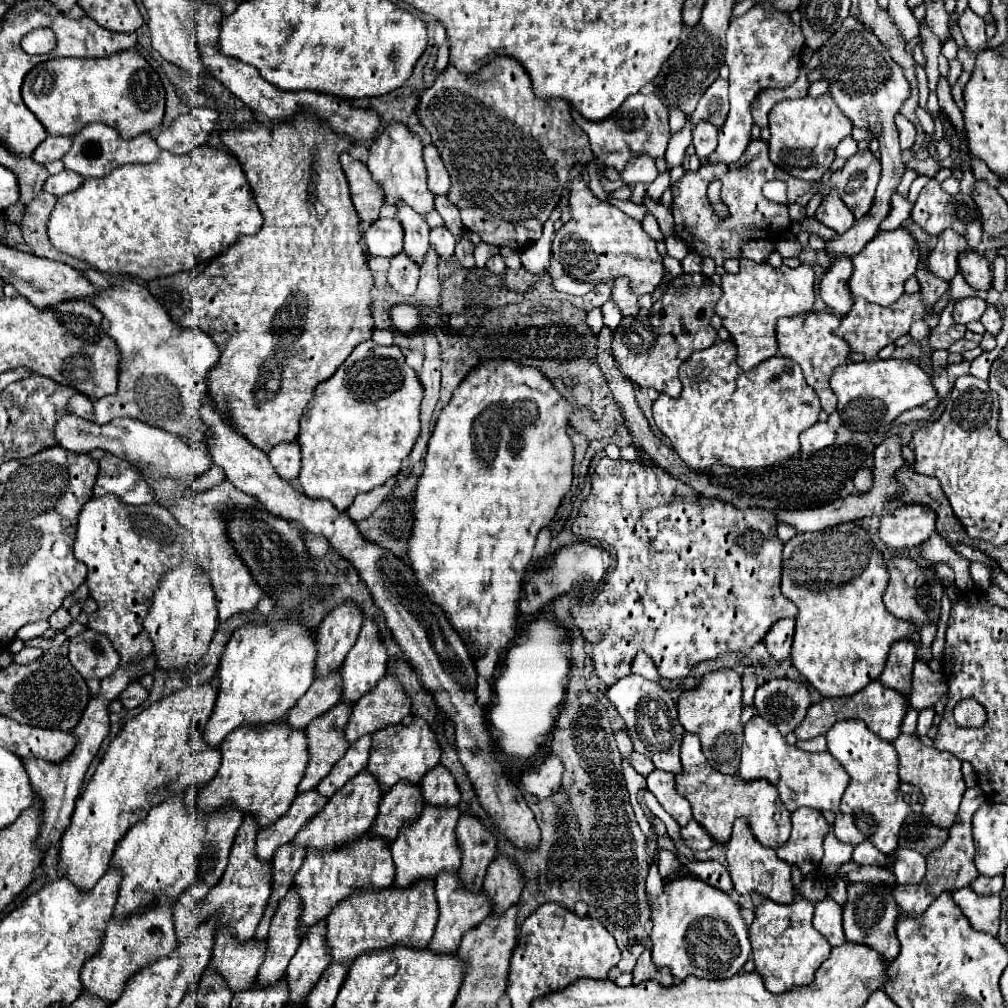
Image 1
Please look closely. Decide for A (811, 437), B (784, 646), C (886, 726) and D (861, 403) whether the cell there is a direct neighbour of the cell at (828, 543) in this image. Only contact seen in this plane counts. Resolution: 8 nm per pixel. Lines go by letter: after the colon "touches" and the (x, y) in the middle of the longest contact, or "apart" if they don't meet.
A: apart
B: touches (793, 639)
C: touches (852, 694)
D: apart

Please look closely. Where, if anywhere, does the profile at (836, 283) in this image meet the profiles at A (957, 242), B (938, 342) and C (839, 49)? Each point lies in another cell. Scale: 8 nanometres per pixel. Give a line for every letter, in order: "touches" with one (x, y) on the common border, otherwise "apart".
A: apart
B: apart
C: touches (840, 258)

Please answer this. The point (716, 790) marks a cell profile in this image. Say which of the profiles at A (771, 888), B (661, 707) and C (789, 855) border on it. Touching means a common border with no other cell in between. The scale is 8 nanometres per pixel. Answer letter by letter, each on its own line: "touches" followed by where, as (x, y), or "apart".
A: touches (750, 831)
B: touches (679, 755)
C: touches (789, 833)

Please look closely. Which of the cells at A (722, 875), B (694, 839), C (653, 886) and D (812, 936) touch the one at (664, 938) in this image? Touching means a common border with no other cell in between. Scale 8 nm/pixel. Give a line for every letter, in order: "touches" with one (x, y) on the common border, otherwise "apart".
A: touches (710, 884)
B: apart
C: touches (659, 893)
D: touches (750, 943)

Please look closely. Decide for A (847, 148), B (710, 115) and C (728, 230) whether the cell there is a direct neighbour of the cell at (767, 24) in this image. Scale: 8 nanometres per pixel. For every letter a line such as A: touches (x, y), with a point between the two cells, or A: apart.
A: apart
B: touches (728, 103)
C: touches (735, 161)

